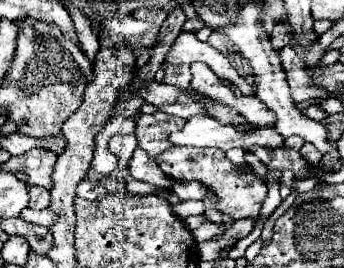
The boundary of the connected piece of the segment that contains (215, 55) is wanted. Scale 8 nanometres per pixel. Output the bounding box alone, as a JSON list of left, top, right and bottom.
[165,31,246,87]

